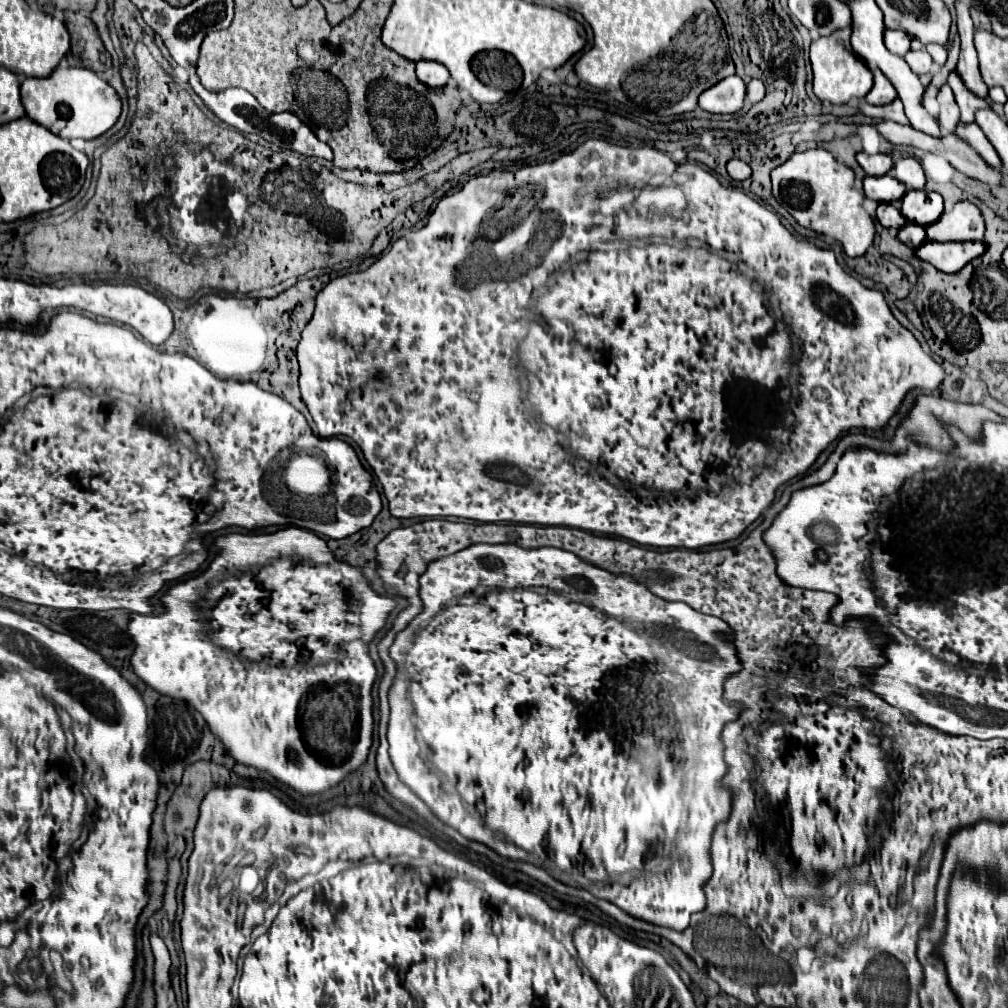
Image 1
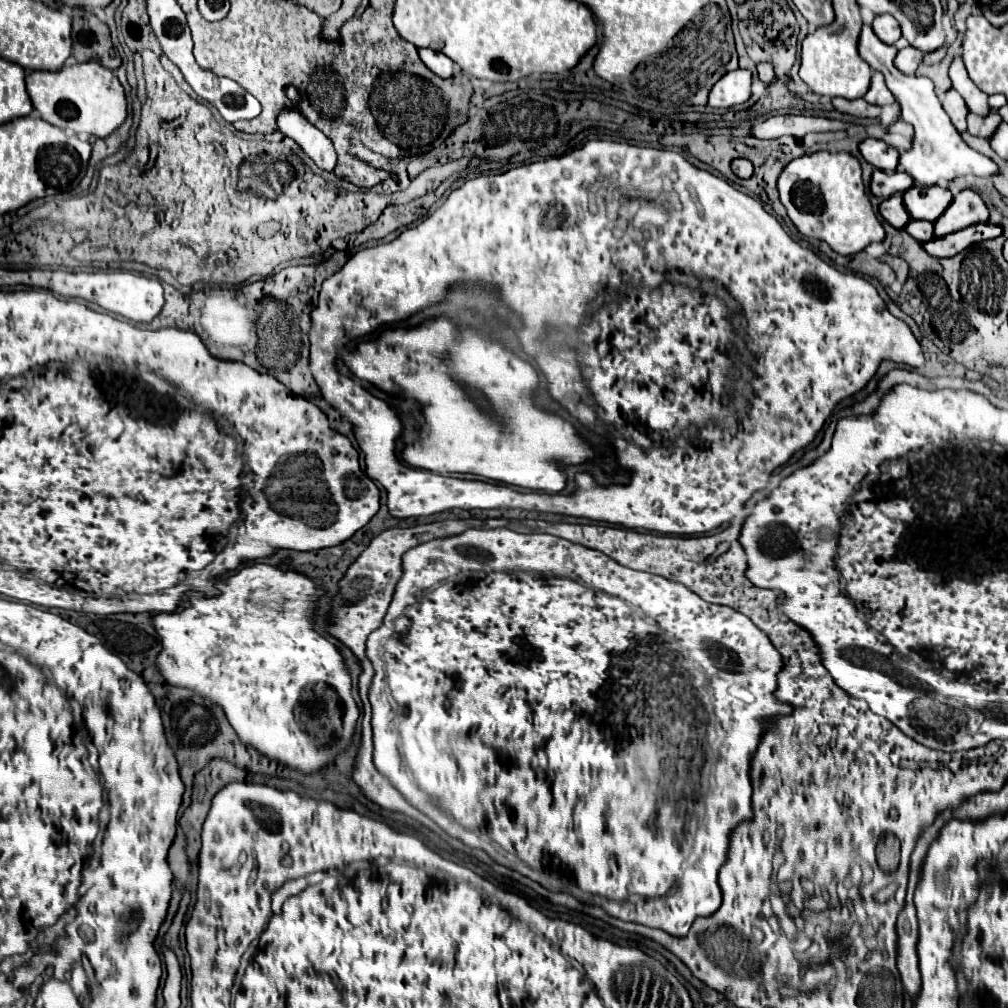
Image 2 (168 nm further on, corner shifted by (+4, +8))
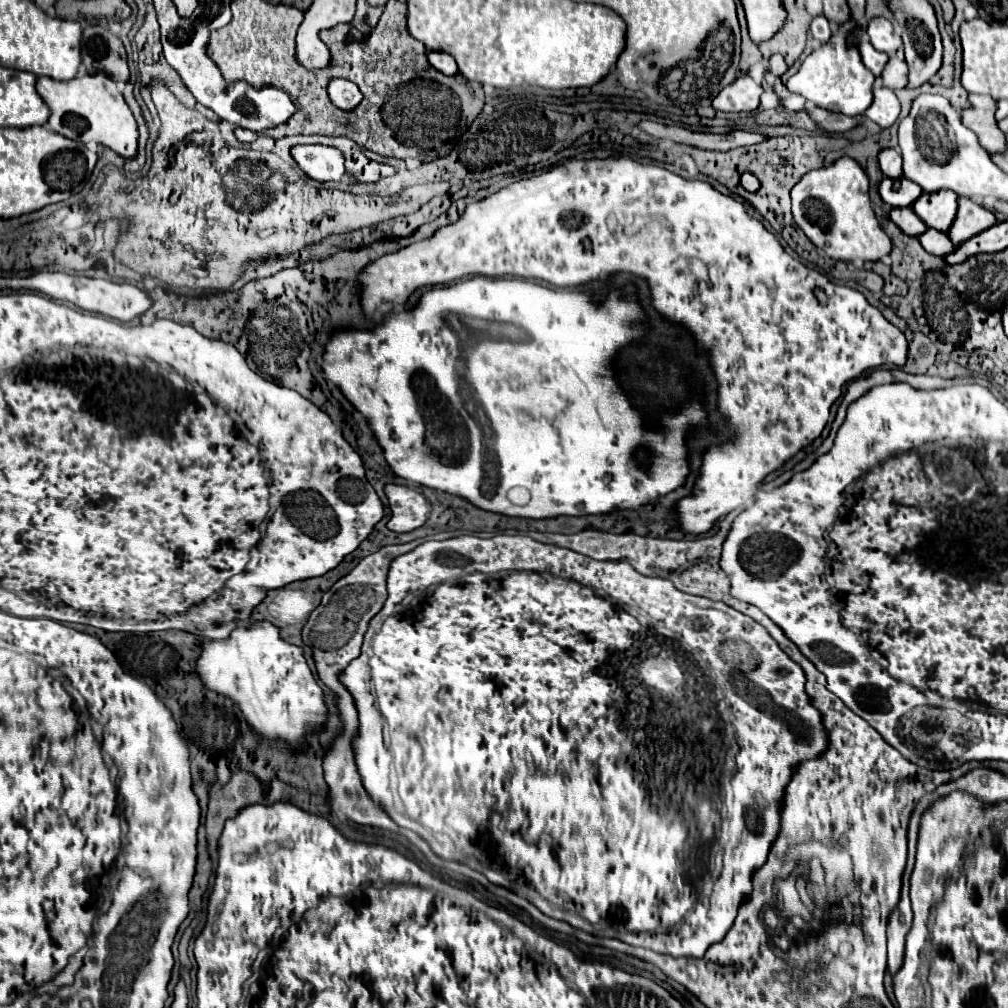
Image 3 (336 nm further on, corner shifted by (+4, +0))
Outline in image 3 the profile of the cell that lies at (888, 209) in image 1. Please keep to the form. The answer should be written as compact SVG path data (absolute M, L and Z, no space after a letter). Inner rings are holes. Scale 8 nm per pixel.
M911 206L907 208L893 208L889 218L909 236L921 236L927 230L927 224L923 224L923 220L913 212Z

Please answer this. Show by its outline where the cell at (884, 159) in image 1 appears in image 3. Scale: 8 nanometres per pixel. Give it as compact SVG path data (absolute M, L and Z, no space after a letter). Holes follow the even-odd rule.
M891 148L881 150L879 166L881 166L881 172L889 178L901 178L903 176L903 160L901 160L899 152L895 152Z

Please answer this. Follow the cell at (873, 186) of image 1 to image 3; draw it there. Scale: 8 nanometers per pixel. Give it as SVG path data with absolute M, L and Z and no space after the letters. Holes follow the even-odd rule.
M883 178L879 194L883 202L901 208L901 206L911 206L923 194L923 190L919 188L919 184L907 178Z

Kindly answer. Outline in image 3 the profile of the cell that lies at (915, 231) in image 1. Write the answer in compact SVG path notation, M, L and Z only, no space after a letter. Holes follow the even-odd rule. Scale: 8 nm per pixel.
M929 228L925 234L921 234L919 242L923 248L927 248L927 252L935 256L947 256L955 250L955 246L951 244L951 238L943 232L935 232L935 228Z

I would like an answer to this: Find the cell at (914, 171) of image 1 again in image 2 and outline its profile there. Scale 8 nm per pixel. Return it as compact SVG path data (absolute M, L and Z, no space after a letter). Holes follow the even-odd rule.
M863 24L857 48L859 48L859 56L873 70L879 70L885 76L887 88L893 92L893 96L897 98L897 102L901 106L901 119L910 123L914 128L913 148L901 154L899 166L913 178L915 186L947 184L955 176L969 176L969 174L989 178L991 174L997 172L995 164L987 156L983 156L977 150L969 148L961 140L959 132L951 124L951 120L945 114L939 98L933 92L933 82L929 78L923 78L923 76L907 76L907 74L899 72L899 68L895 68L893 56L897 54L897 48L889 46L889 44L883 44L875 36L871 24Z

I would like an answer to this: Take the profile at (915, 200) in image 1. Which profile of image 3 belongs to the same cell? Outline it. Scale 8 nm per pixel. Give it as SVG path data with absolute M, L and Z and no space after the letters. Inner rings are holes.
M951 190L921 194L915 200L913 210L929 228L947 232L957 214L957 194Z

